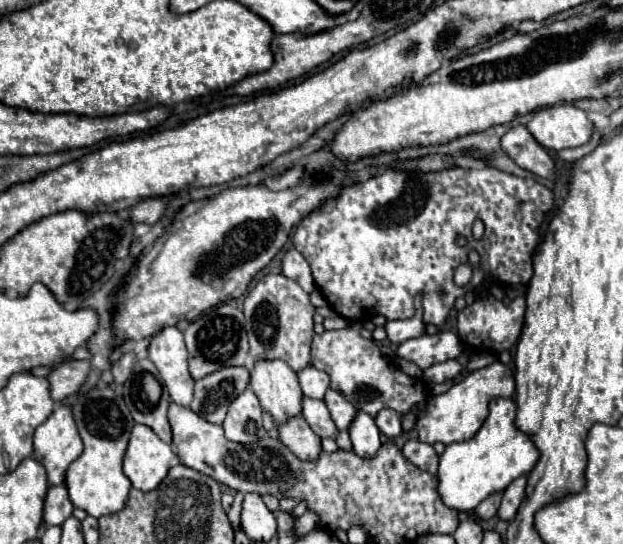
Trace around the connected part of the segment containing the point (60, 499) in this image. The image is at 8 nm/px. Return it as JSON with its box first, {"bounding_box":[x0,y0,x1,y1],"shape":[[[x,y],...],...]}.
{"bounding_box":[43,485,73,527],"shape":[[[65,485],[49,487],[45,497],[45,509],[43,509],[43,527],[61,525],[67,517],[71,517],[71,511],[73,511],[73,503],[69,501],[67,487]]]}

